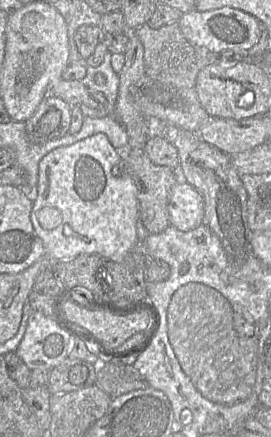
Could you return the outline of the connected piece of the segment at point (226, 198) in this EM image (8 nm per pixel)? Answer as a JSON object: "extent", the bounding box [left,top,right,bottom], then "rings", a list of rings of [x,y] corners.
{"extent":[163,124,254,265],"rings":[[[163,124],[163,137],[178,150],[179,180],[191,184],[204,199],[204,225],[219,238],[229,260],[242,265],[254,256],[252,230],[248,223],[248,192],[243,177],[233,166],[230,155],[203,141],[197,132]]]}

